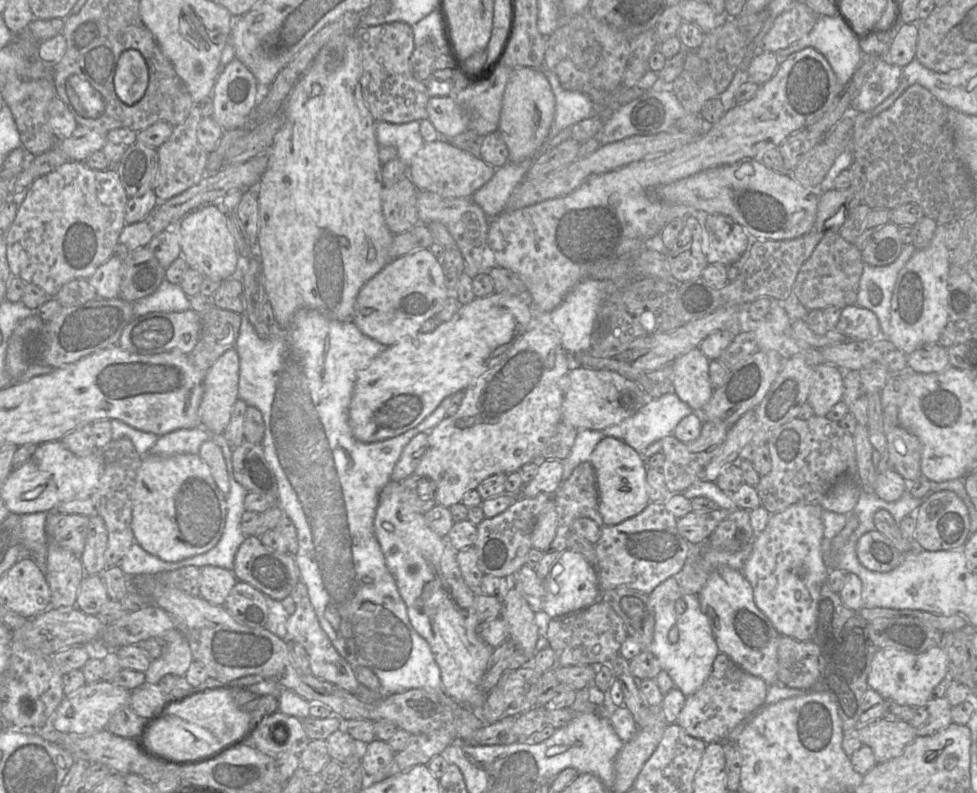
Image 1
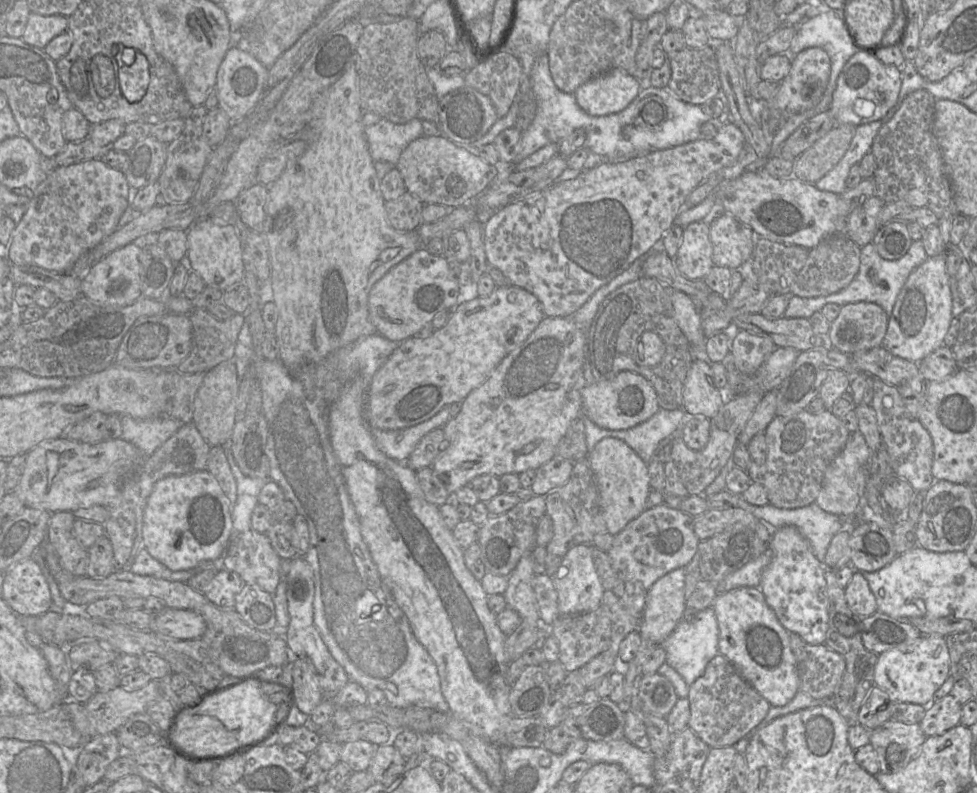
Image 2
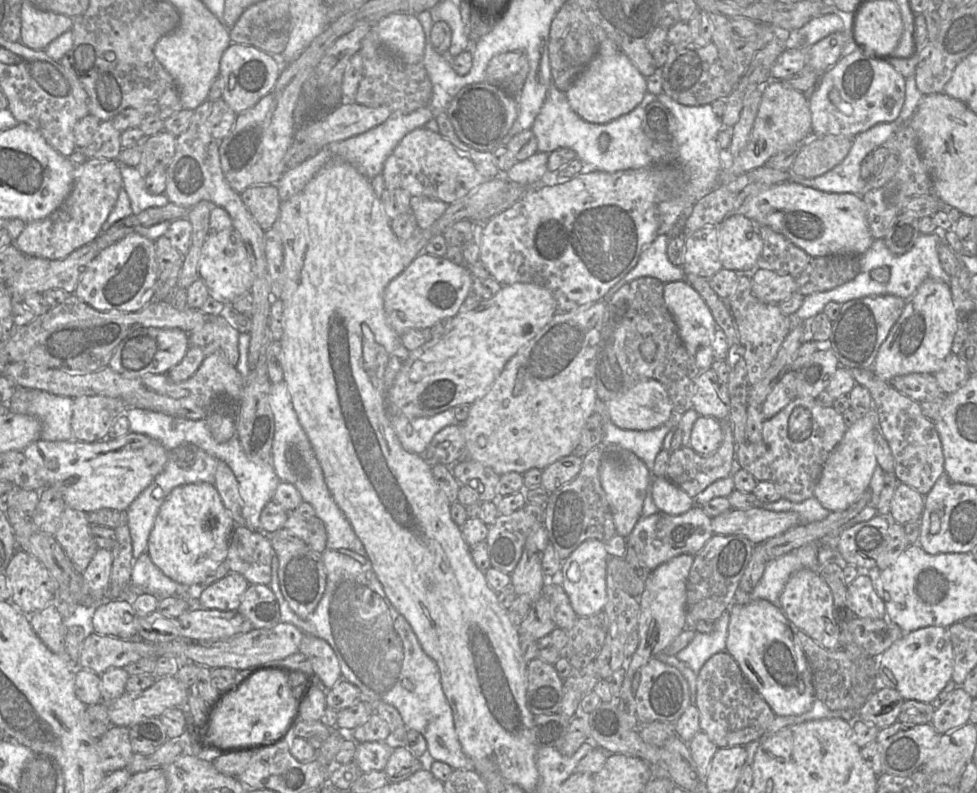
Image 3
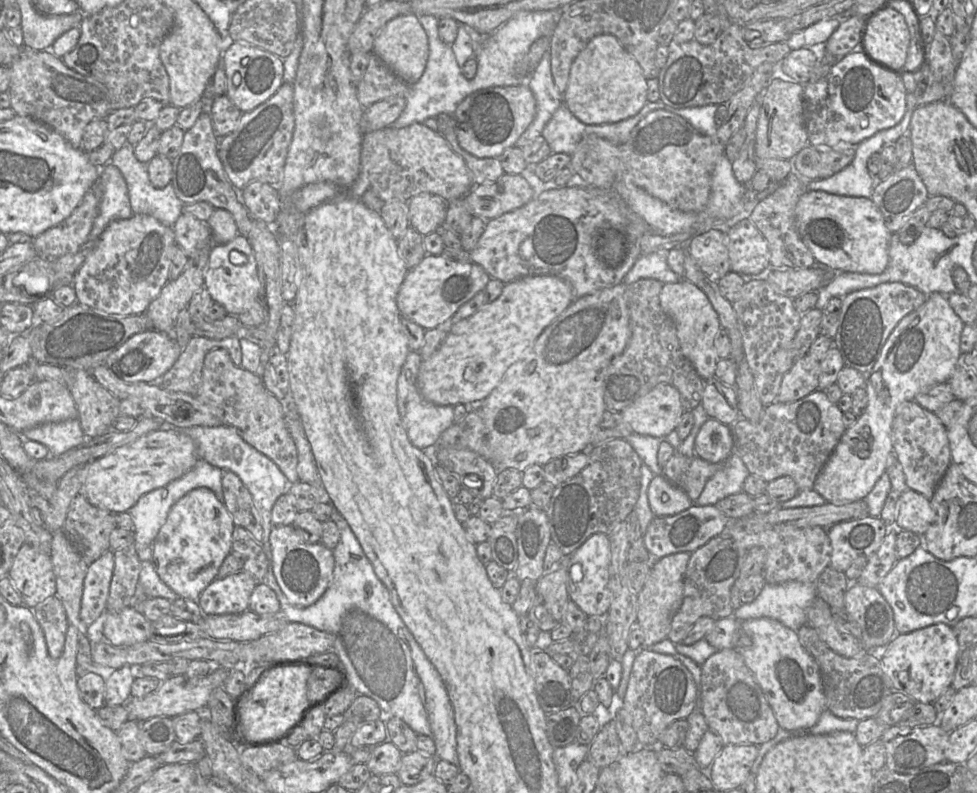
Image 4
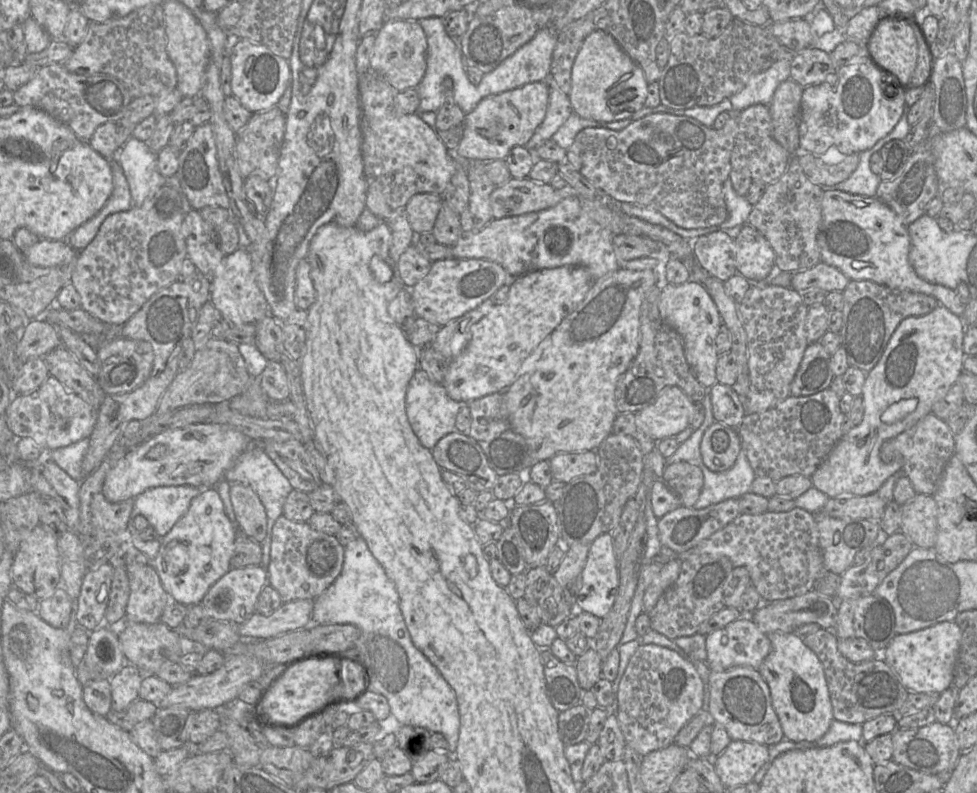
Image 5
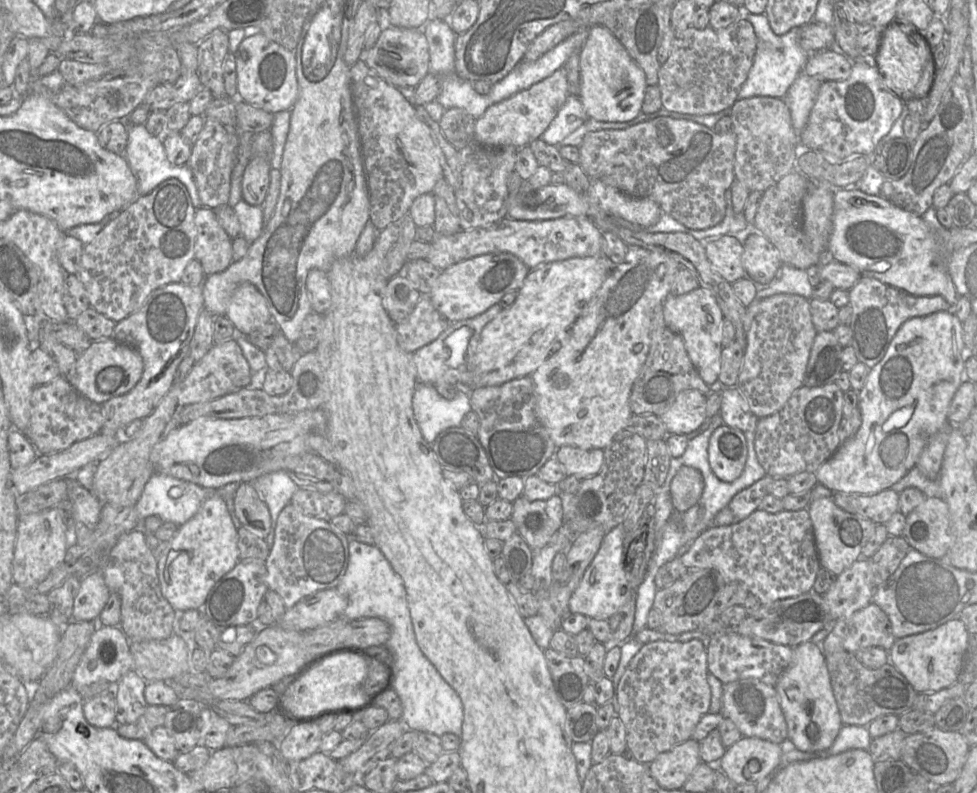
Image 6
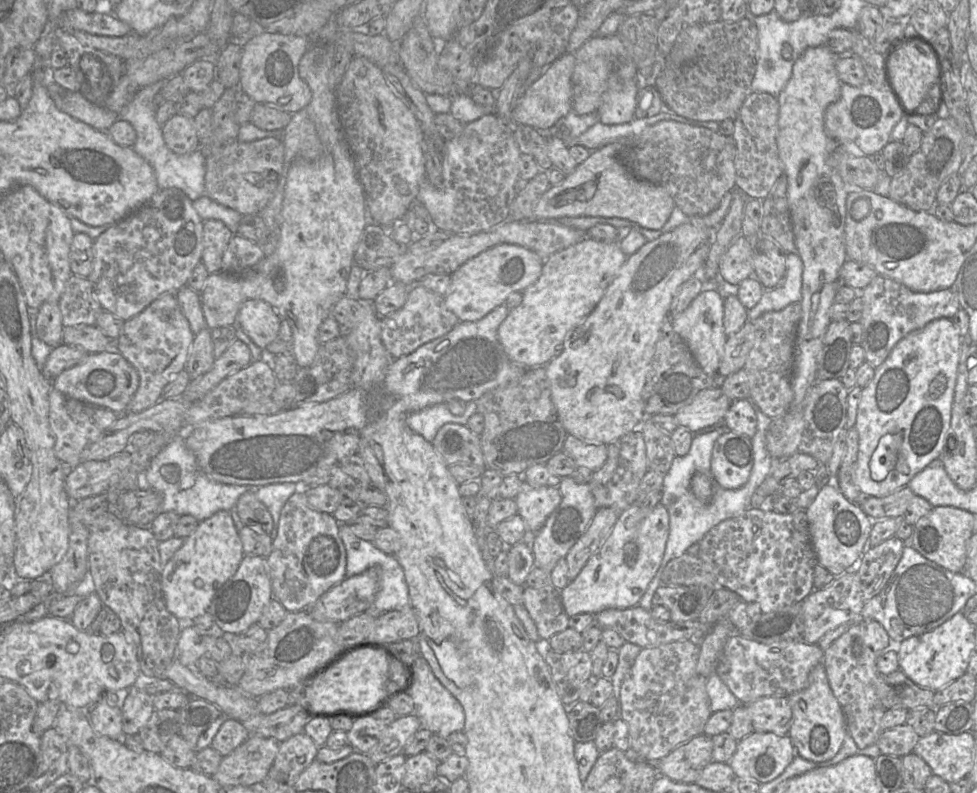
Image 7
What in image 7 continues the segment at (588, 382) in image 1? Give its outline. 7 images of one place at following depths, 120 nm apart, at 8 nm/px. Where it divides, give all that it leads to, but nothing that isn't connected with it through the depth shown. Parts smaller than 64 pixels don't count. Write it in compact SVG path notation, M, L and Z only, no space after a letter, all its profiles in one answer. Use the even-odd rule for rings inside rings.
M721 388L701 390L693 401L681 408L674 416L679 426L696 432L718 421L723 421L732 401Z

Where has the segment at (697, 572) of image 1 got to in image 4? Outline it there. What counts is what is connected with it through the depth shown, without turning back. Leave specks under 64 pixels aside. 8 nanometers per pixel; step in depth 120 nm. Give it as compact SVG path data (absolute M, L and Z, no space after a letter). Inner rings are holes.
M765 583L756 599L751 603L742 604L734 611L734 617L740 621L771 618L797 631L807 624L807 613L816 597L816 583Z

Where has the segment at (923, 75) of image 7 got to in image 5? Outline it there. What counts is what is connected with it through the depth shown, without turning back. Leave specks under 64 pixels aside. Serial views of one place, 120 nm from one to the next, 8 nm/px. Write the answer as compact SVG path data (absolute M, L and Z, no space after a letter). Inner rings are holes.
M897 17L884 20L878 26L869 49L901 84L909 83L917 65L918 44L914 30L907 21Z

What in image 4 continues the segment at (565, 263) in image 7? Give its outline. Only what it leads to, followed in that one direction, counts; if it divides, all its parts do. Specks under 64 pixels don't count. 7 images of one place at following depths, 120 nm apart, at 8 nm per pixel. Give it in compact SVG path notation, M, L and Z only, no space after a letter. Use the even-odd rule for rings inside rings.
M542 274L526 276L506 283L501 295L493 302L483 305L474 315L455 324L446 335L446 338L438 350L428 359L422 360L418 373L418 388L421 395L428 401L437 405L481 404L491 392L498 386L507 369L520 360L533 345L540 334L575 300L572 286L564 279L557 276Z

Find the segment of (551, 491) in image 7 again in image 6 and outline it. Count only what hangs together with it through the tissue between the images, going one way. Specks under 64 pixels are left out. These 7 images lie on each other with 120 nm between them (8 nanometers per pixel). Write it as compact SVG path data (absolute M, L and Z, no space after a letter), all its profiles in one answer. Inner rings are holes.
M557 494L547 500L529 501L522 495L512 503L513 510L510 519L516 527L516 532L524 539L532 551L544 547L562 524L562 500Z

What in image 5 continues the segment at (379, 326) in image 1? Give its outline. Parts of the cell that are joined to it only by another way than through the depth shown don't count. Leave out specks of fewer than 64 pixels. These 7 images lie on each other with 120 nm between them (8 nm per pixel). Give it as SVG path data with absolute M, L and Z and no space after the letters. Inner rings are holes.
M449 258L432 262L428 274L409 289L416 316L443 327L478 307L501 286L510 284L511 279L507 271L496 262Z

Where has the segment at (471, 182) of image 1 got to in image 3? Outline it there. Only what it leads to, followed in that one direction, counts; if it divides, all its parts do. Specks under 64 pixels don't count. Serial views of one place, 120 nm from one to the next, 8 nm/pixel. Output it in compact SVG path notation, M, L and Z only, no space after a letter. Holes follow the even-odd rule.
M425 127L416 128L406 134L392 153L387 157L381 172L385 188L400 188L406 190L411 196L424 196L440 200L446 204L465 197L468 193L475 190L482 183L487 181L482 174L478 172L474 163L462 155L447 139L439 132L433 132Z

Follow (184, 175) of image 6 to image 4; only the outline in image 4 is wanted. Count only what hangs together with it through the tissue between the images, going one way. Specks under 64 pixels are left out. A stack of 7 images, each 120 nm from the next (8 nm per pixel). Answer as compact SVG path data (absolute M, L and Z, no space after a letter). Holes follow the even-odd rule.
M126 143L118 151L115 151L110 161L110 163L120 170L126 181L132 212L135 215L150 215L162 224L173 227L182 214L184 203L177 197L171 183L162 189L158 189L152 185L148 175L148 163L137 160L134 155L134 146Z

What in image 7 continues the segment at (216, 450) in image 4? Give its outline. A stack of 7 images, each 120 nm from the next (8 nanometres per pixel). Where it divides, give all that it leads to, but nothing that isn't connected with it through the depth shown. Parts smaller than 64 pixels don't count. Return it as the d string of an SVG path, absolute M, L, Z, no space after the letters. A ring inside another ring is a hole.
M291 482L263 485L255 490L256 497L266 506L272 516L273 528L269 534L272 540L278 534L278 524L282 508L295 492L297 492L297 485Z

